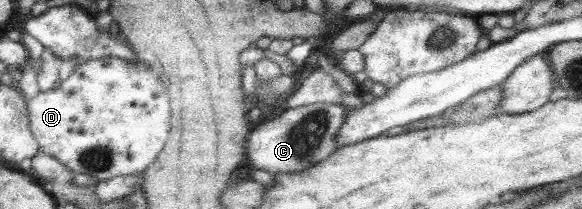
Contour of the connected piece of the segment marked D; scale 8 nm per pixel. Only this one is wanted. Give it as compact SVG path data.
M99 58L99 60L86 61L75 65L71 74L60 81L58 86L51 88L51 90L45 90L43 93L38 92L26 102L25 108L29 119L29 130L37 141L37 150L57 159L59 163L71 171L71 174L93 175L97 182L113 177L126 177L127 175L141 173L142 170L147 168L147 165L153 162L155 155L163 148L169 134L170 103L165 85L159 80L159 76L154 69L138 61L129 63L117 58Z

